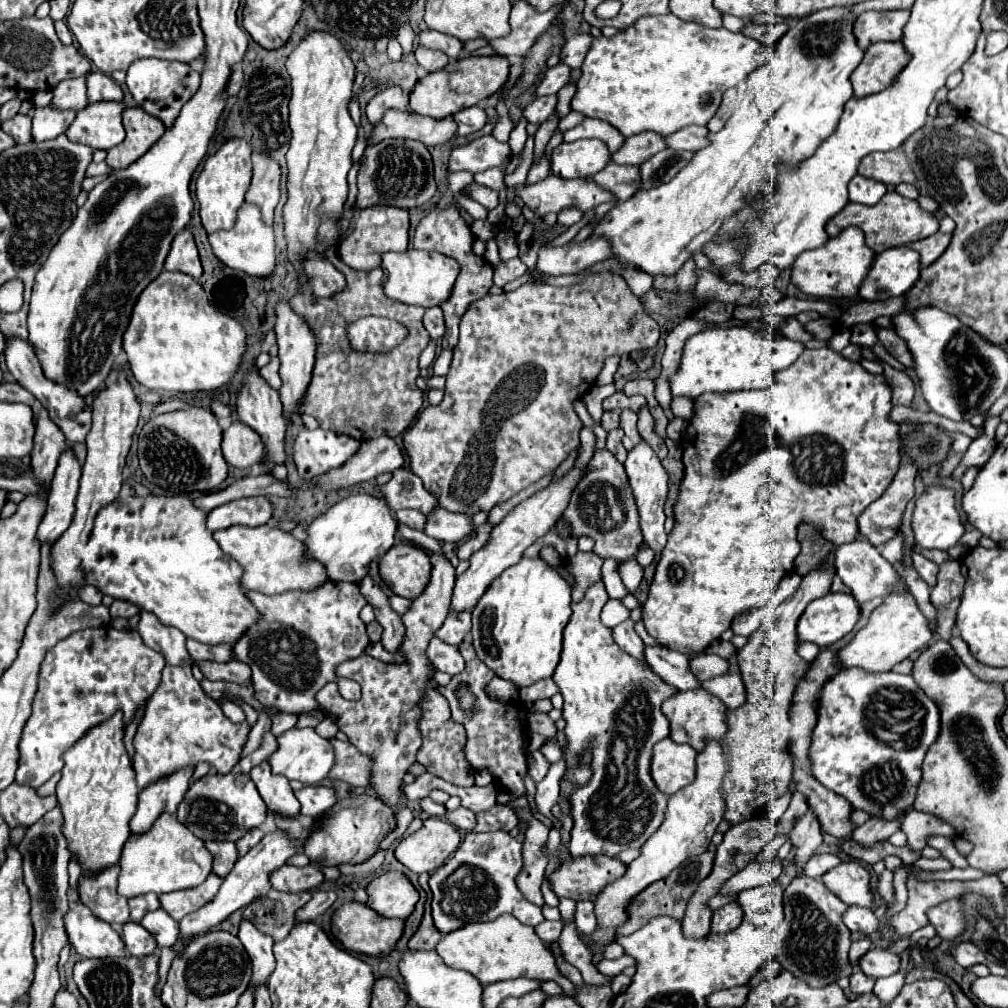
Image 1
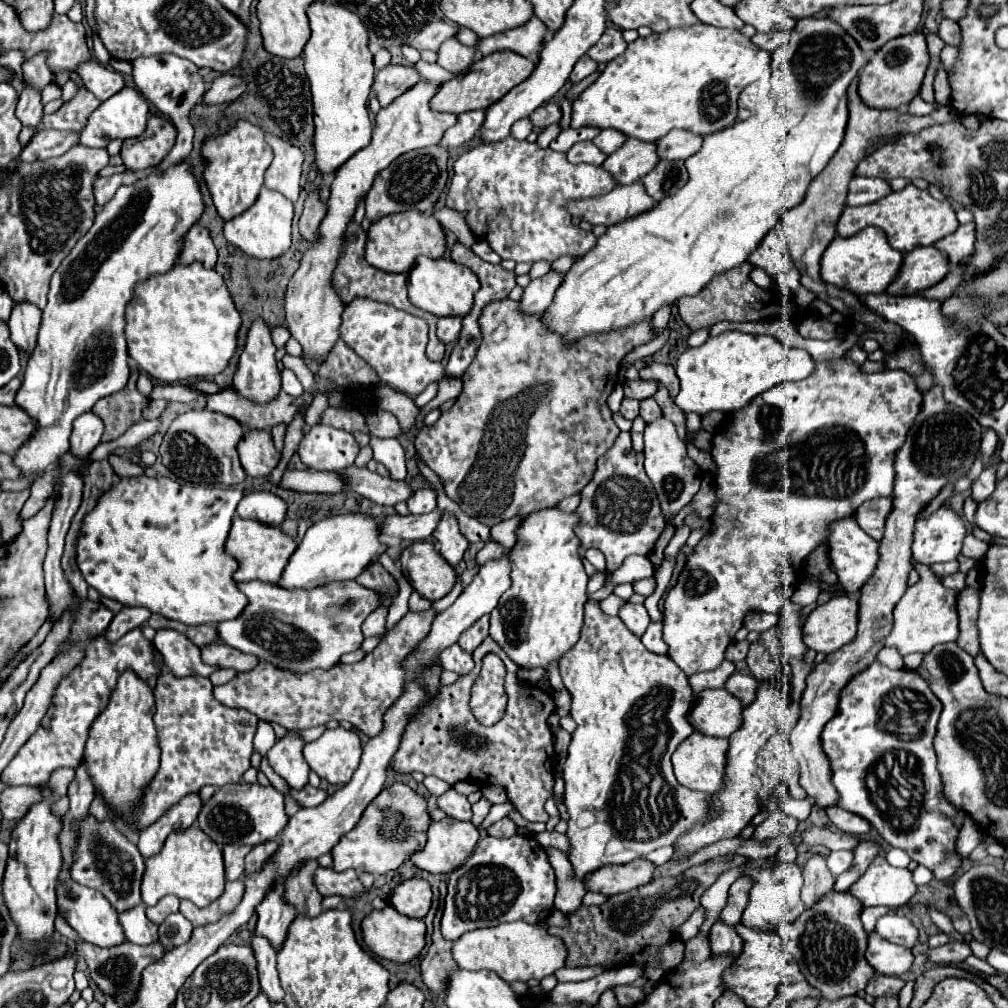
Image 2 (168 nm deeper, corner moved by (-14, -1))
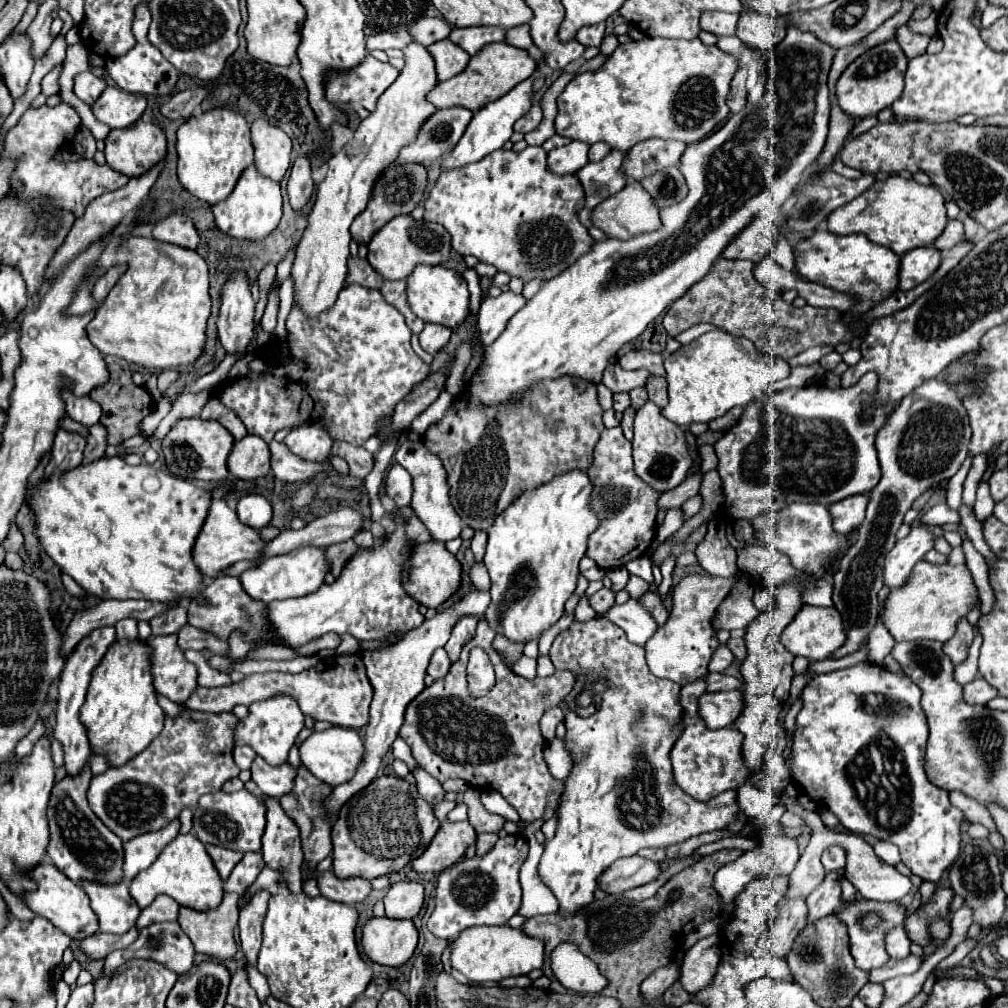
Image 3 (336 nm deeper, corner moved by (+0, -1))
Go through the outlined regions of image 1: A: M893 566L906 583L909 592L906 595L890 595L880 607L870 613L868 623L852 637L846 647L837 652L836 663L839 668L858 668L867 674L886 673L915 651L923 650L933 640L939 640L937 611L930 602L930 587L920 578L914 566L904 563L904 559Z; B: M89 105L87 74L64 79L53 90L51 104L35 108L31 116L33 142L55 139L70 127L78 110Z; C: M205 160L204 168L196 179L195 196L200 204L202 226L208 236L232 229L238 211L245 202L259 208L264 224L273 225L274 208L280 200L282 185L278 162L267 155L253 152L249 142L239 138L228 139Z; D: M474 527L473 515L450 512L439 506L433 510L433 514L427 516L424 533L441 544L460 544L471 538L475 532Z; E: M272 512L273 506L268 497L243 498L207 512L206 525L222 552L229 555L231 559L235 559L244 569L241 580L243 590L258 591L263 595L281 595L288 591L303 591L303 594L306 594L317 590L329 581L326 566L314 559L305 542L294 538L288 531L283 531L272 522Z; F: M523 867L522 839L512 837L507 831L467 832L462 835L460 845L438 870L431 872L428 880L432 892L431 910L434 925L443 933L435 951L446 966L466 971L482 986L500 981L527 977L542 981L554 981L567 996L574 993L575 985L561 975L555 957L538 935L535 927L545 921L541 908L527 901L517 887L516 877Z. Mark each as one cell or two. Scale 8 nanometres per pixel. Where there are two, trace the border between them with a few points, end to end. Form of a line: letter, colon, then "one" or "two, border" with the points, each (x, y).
A: two, border (908, 592), (912, 595), (917, 607), (924, 615), (933, 639)
B: two, border (50, 105), (59, 109), (73, 108), (77, 110)
C: two, border (253, 152), (250, 155), (252, 174), (249, 187), (245, 192), (245, 201)
D: one
E: two, border (271, 521), (266, 521), (257, 526), (233, 524), (225, 529), (215, 530), (212, 533)
F: two, border (534, 928), (511, 914), (504, 913), (492, 920), (468, 922), (443, 935)

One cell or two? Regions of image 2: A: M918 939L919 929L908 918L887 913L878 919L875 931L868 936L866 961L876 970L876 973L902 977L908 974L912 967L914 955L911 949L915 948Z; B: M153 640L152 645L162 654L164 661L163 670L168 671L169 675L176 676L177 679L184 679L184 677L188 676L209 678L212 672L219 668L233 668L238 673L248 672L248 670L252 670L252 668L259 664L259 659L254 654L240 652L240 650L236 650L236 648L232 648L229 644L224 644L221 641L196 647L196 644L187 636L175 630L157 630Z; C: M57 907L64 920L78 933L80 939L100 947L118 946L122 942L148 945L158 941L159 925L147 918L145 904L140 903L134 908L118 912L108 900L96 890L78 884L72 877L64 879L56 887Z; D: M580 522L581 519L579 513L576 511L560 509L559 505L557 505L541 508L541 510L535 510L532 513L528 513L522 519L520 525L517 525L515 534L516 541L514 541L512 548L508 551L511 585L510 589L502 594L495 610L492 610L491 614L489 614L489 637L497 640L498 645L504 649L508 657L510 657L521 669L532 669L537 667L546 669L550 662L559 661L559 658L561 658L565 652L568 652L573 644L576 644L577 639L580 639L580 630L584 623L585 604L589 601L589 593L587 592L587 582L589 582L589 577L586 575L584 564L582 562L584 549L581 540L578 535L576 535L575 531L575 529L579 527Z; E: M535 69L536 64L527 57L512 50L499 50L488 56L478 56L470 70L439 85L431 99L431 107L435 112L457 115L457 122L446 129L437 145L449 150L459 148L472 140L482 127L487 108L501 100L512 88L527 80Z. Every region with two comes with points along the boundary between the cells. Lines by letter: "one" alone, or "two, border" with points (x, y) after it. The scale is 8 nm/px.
A: two, border (875, 931), (886, 939), (910, 949)
B: two, border (200, 647), (200, 658), (206, 664), (219, 667)
C: two, border (118, 912), (117, 920), (126, 940)
D: one
E: two, border (485, 110), (471, 109), (457, 115)

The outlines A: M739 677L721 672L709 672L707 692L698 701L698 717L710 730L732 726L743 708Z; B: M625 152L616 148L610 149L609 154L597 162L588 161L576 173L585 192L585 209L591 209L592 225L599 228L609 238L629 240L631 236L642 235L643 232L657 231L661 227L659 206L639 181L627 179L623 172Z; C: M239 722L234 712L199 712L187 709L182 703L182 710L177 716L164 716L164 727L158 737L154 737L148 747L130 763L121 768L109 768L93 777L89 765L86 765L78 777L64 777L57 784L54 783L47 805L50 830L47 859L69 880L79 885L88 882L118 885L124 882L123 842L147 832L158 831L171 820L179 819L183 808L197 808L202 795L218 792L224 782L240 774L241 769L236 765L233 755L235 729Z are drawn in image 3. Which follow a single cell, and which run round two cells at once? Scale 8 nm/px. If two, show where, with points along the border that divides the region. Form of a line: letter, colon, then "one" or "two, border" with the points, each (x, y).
A: two, border (740, 690), (723, 690), (707, 691)
B: two, border (630, 180), (618, 191), (609, 195), (591, 209)
C: two, border (93, 777), (89, 781), (86, 791), (89, 808), (123, 841)

